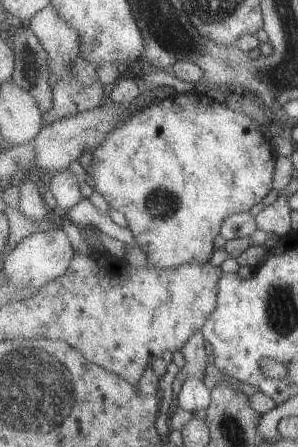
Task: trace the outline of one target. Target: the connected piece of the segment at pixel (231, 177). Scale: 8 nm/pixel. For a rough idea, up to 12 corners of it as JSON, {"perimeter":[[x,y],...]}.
{"perimeter":[[196,91],[92,153],[152,268],[207,264],[274,187],[258,123]]}

